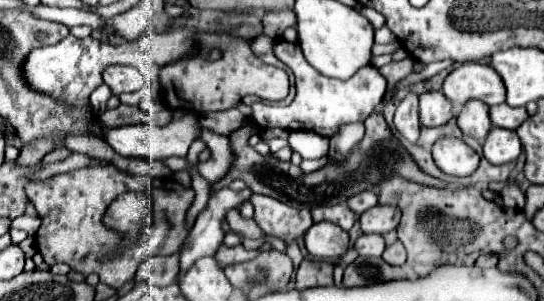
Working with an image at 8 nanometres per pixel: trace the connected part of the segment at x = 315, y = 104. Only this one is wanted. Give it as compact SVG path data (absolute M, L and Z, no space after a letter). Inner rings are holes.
M277 39L273 43L273 51L277 59L283 59L283 63L295 73L297 79L297 95L289 107L271 107L269 103L257 101L251 105L253 113L249 121L257 125L259 129L269 129L269 127L283 127L283 129L305 129L305 131L315 131L317 135L331 137L339 131L341 125L345 123L355 123L355 121L365 121L377 103L381 103L385 91L387 91L387 81L385 77L371 65L361 67L351 79L333 79L325 77L319 71L315 71L303 57L301 47L297 43L289 43L285 39Z

